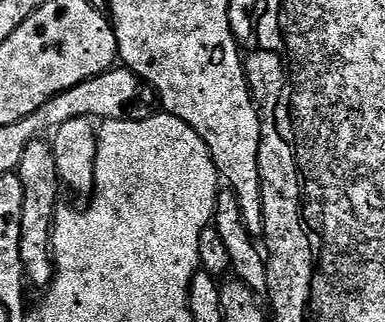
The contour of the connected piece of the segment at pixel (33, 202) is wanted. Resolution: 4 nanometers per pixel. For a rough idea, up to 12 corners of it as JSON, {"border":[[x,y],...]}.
{"border":[[34,141],[17,175],[25,187],[25,277],[46,290],[57,276],[60,212],[52,142]]}

